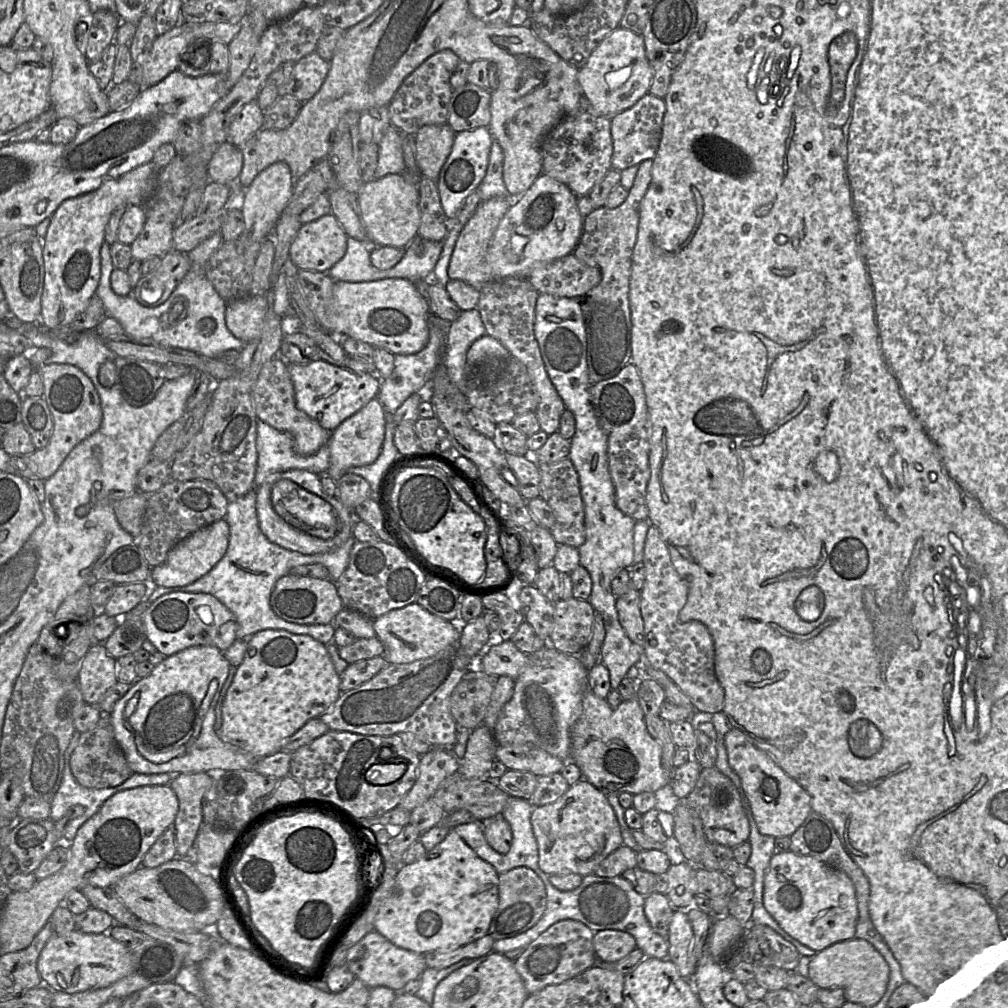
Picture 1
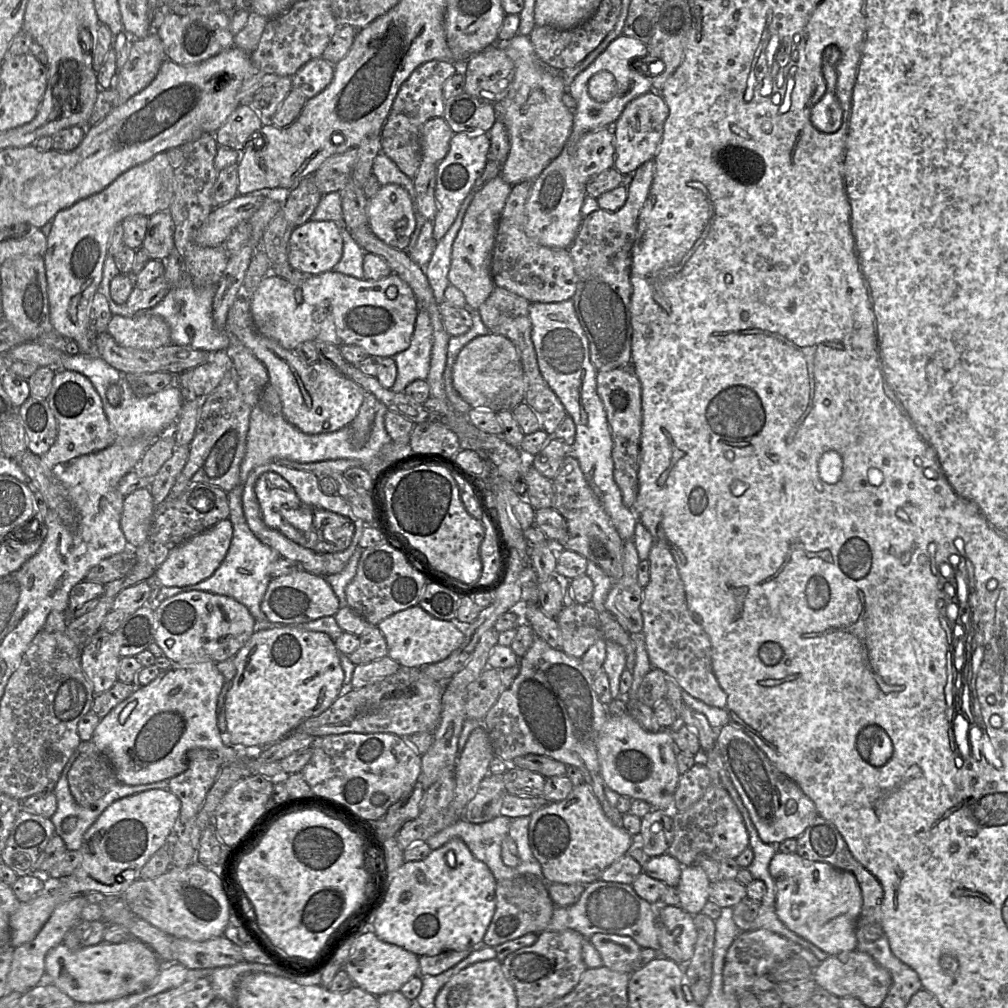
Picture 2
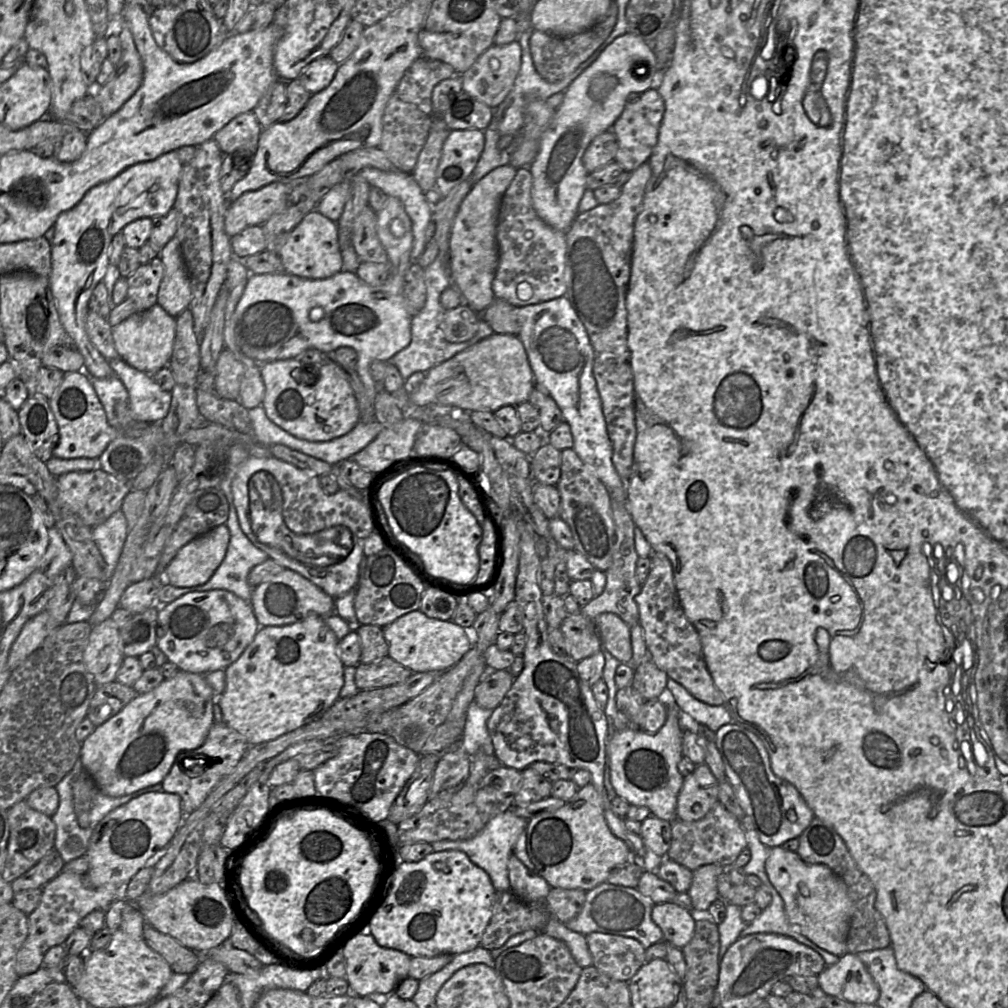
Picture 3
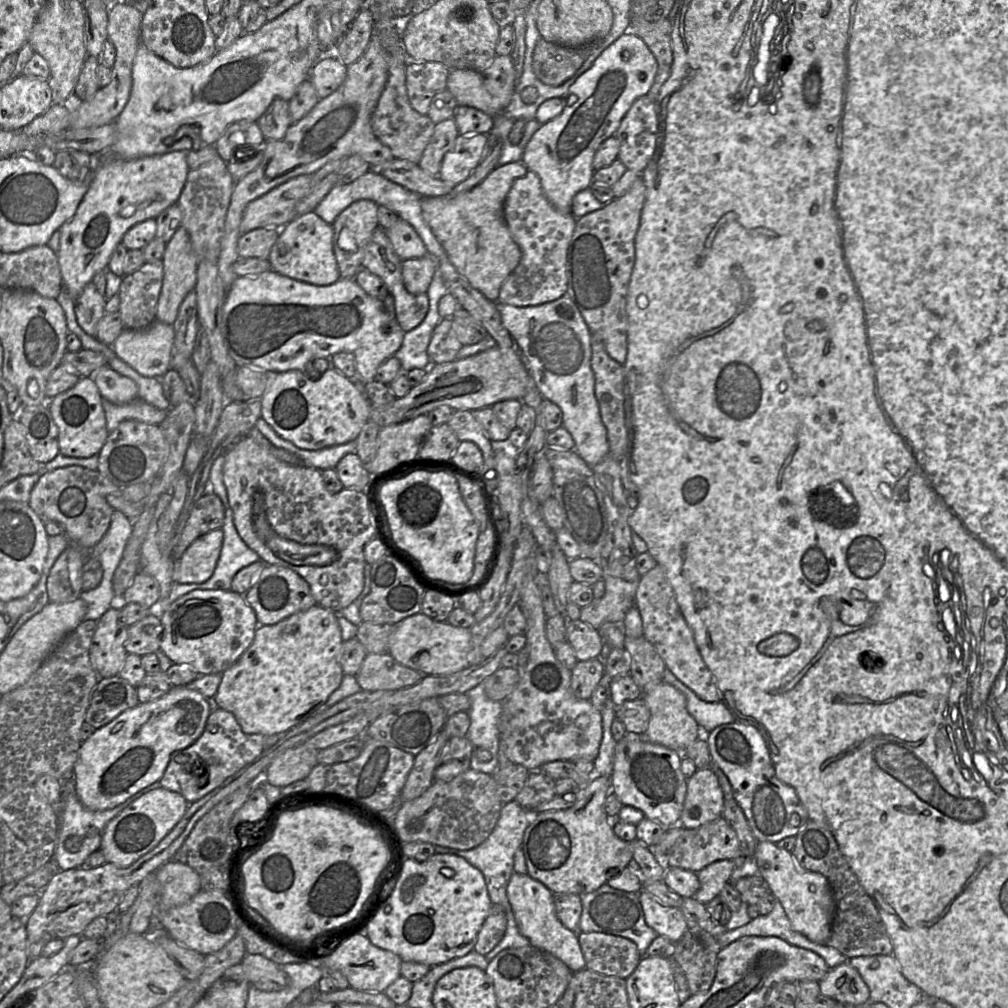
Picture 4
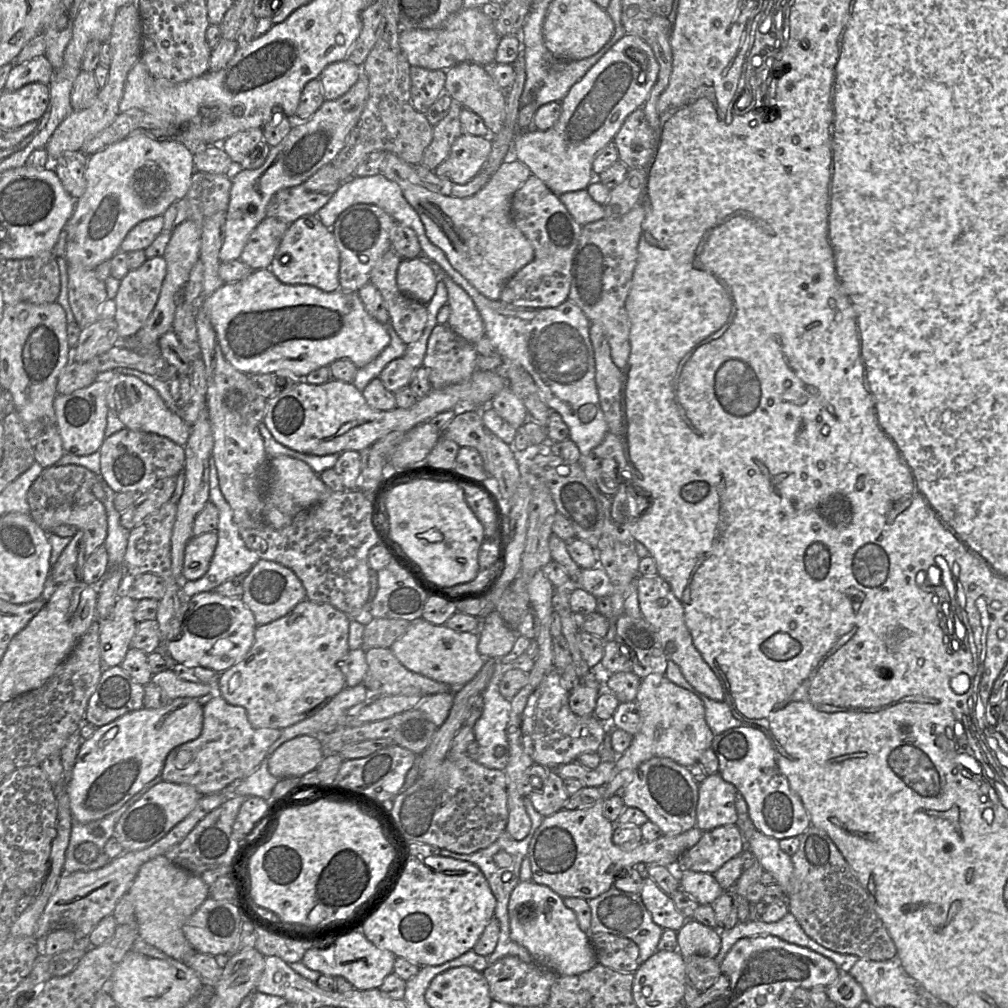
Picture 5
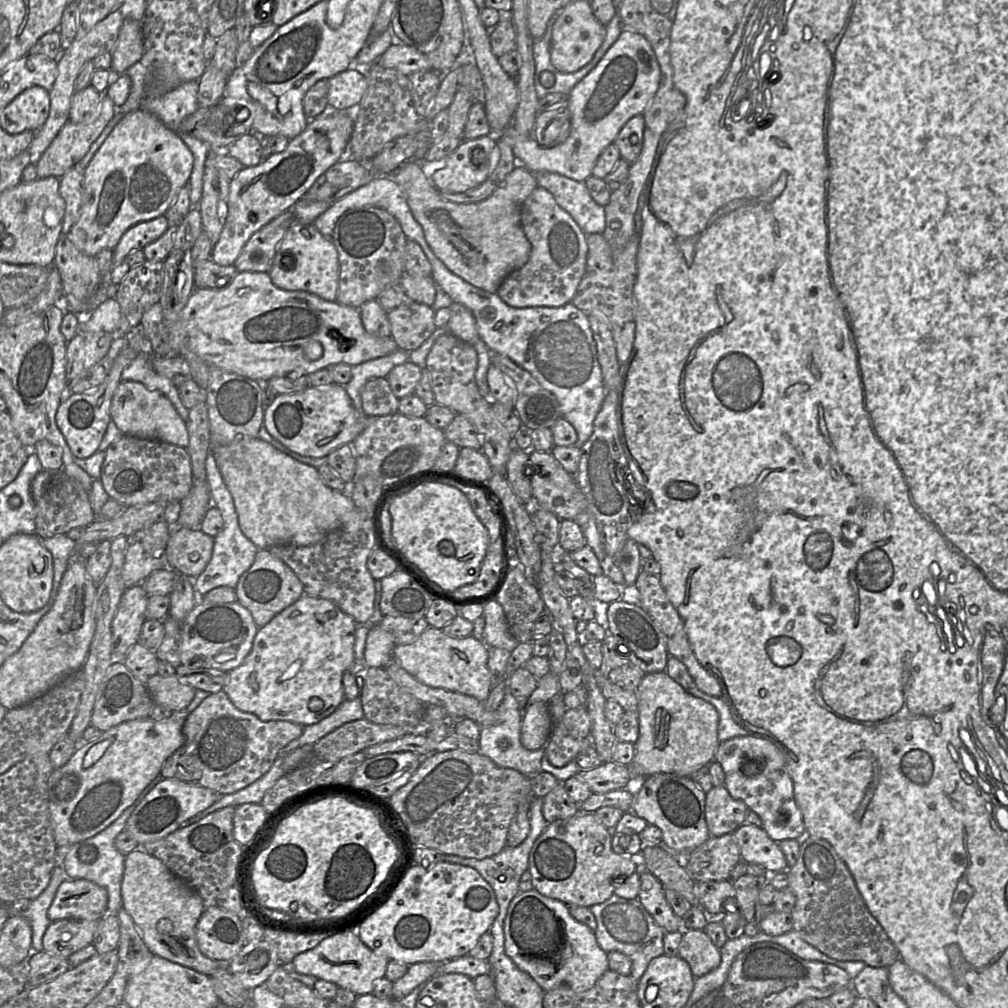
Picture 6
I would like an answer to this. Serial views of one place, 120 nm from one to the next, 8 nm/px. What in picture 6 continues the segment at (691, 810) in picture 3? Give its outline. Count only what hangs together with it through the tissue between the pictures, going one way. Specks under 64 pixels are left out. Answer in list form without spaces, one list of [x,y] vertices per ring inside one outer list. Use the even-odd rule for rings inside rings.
[[[714,786],[705,797],[705,819],[710,837],[733,833],[745,823],[748,806],[734,799],[725,786]]]

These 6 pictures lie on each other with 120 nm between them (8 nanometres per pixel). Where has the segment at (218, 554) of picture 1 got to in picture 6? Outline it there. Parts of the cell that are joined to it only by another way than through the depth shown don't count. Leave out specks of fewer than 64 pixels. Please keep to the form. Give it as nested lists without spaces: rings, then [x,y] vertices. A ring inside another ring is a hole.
[[[173,526],[167,547],[167,567],[196,578],[203,572],[212,557],[214,538],[200,529]]]

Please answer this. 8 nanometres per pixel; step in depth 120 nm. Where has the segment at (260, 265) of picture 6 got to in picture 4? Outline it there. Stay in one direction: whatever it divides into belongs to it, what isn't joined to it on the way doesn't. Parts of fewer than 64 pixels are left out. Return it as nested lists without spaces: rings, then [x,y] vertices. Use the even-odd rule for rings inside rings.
[[[263,227],[241,234],[237,246],[239,257],[268,259],[279,231],[273,227]]]

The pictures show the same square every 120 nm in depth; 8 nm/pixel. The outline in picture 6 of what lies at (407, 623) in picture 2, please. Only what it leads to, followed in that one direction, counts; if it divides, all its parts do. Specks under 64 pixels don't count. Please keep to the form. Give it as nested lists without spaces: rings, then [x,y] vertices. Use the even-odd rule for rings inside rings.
[[[429,627],[414,642],[397,645],[393,650],[393,657],[410,675],[427,686],[458,692],[483,702],[492,690],[492,675],[487,666],[488,647],[484,641],[477,640],[472,635],[452,638],[445,635],[442,629]]]

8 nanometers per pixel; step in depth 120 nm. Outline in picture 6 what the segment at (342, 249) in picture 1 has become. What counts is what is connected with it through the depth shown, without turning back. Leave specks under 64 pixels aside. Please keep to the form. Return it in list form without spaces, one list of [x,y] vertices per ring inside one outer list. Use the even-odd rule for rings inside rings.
[[[295,222],[290,226],[290,228],[287,230],[284,238],[282,239],[282,241],[280,242],[280,244],[277,247],[277,252],[276,252],[276,256],[274,258],[273,266],[272,266],[271,270],[268,273],[269,273],[269,276],[272,280],[272,283],[276,287],[278,287],[282,290],[286,290],[286,291],[305,291],[305,292],[315,294],[315,295],[319,296],[320,298],[322,298],[324,300],[327,300],[327,301],[336,301],[337,300],[339,274],[340,274],[340,264],[339,264],[338,252],[337,252],[337,249],[336,249],[333,241],[331,240],[331,238],[325,237],[324,235],[322,235],[318,231],[318,229],[314,226],[314,223],[308,224],[308,225],[302,225],[300,222]],[[284,254],[292,254],[294,256],[294,260],[292,259],[292,263],[287,264],[287,265],[290,265],[290,266],[285,266],[285,268],[283,267],[283,263],[282,263],[282,260],[281,260],[281,256],[284,255]]]

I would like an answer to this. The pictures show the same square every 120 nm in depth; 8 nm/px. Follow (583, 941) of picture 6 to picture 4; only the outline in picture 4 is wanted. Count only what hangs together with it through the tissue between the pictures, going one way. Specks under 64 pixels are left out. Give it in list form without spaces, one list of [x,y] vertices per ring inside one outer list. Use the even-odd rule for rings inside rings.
[[[513,872],[507,887],[507,896],[517,922],[518,929],[523,936],[529,939],[530,945],[551,953],[564,962],[573,973],[586,967],[578,935],[564,926],[559,920],[553,898],[554,893],[551,892],[542,882],[532,878],[529,874]]]

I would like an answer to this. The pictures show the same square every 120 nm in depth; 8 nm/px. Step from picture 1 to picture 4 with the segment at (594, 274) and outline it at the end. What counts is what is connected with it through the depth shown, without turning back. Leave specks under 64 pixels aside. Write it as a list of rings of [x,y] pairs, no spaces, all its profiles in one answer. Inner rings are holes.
[[[528,170],[523,177],[514,181],[507,194],[504,202],[504,219],[514,241],[521,250],[521,259],[503,282],[496,303],[526,307],[552,302],[562,297],[567,291],[567,251],[577,218],[571,212],[557,210],[546,197],[538,175]]]

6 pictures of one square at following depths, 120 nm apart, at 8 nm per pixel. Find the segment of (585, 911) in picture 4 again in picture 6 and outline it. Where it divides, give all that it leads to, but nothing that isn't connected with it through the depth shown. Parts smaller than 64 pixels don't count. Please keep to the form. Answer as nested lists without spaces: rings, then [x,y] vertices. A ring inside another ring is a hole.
[[[613,894],[605,902],[589,908],[597,923],[595,935],[598,945],[606,953],[617,951],[628,956],[632,962],[630,976],[639,982],[649,962],[664,954],[663,938],[666,930],[655,922],[638,898],[625,899]]]

